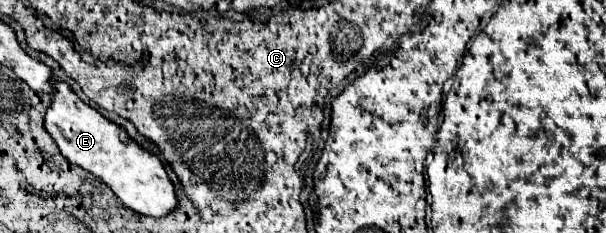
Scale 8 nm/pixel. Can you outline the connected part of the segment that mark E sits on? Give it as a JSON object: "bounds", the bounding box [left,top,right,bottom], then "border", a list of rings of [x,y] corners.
{"bounds":[44,79,176,217],"border":[[[52,79],[52,87],[54,95],[44,115],[44,129],[58,145],[64,159],[102,179],[128,209],[150,217],[168,215],[176,207],[176,195],[162,161],[132,141],[122,127],[102,117],[90,105],[82,103],[64,81]]]}

